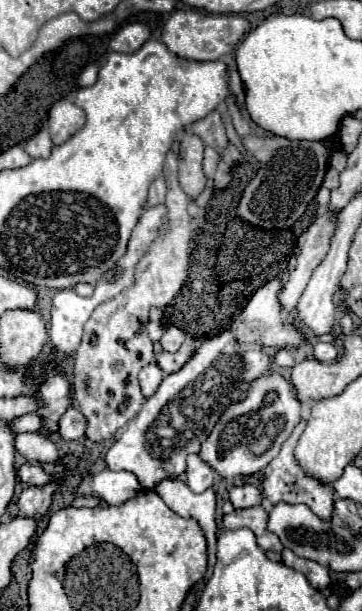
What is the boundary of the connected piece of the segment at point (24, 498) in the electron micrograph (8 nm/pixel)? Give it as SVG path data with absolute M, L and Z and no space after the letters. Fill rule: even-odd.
M53 476L49 484L45 486L29 486L21 492L19 496L19 514L33 514L33 518L41 518L47 508L51 506L51 500L53 500L53 494L59 490L61 486L61 478Z

